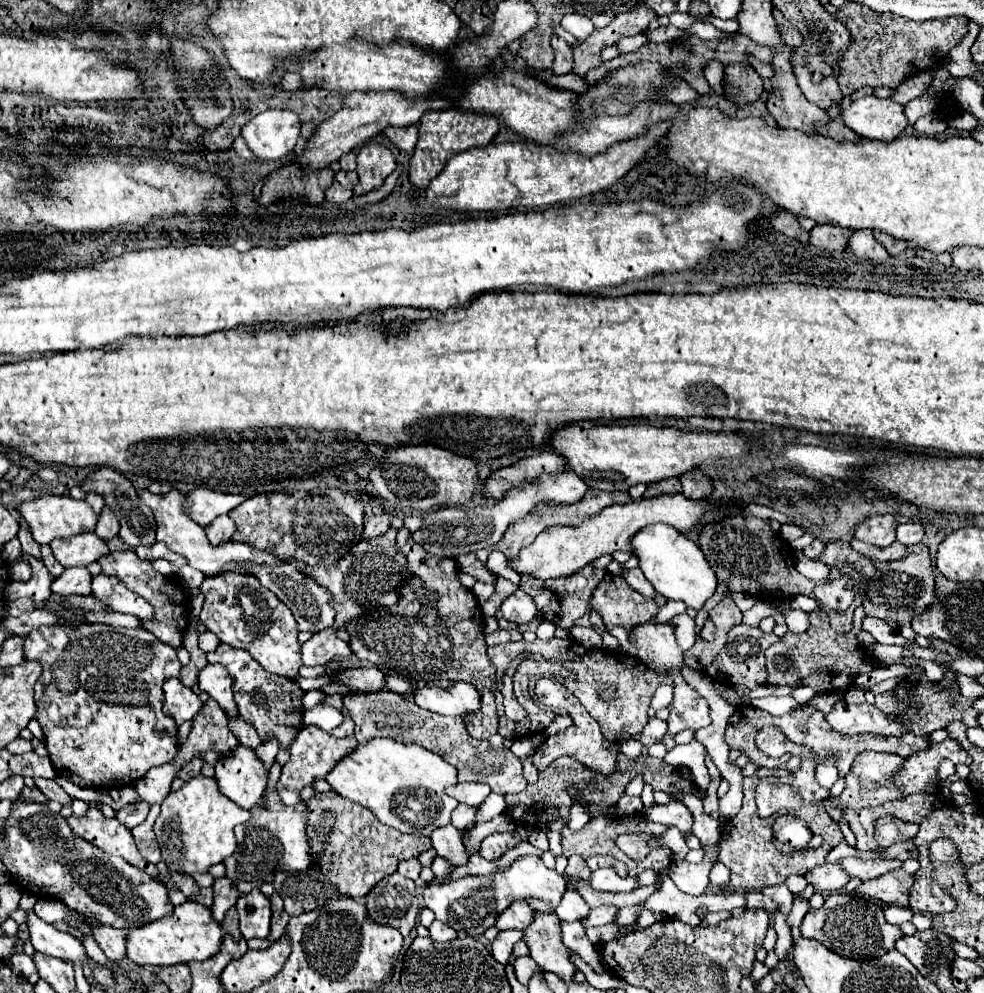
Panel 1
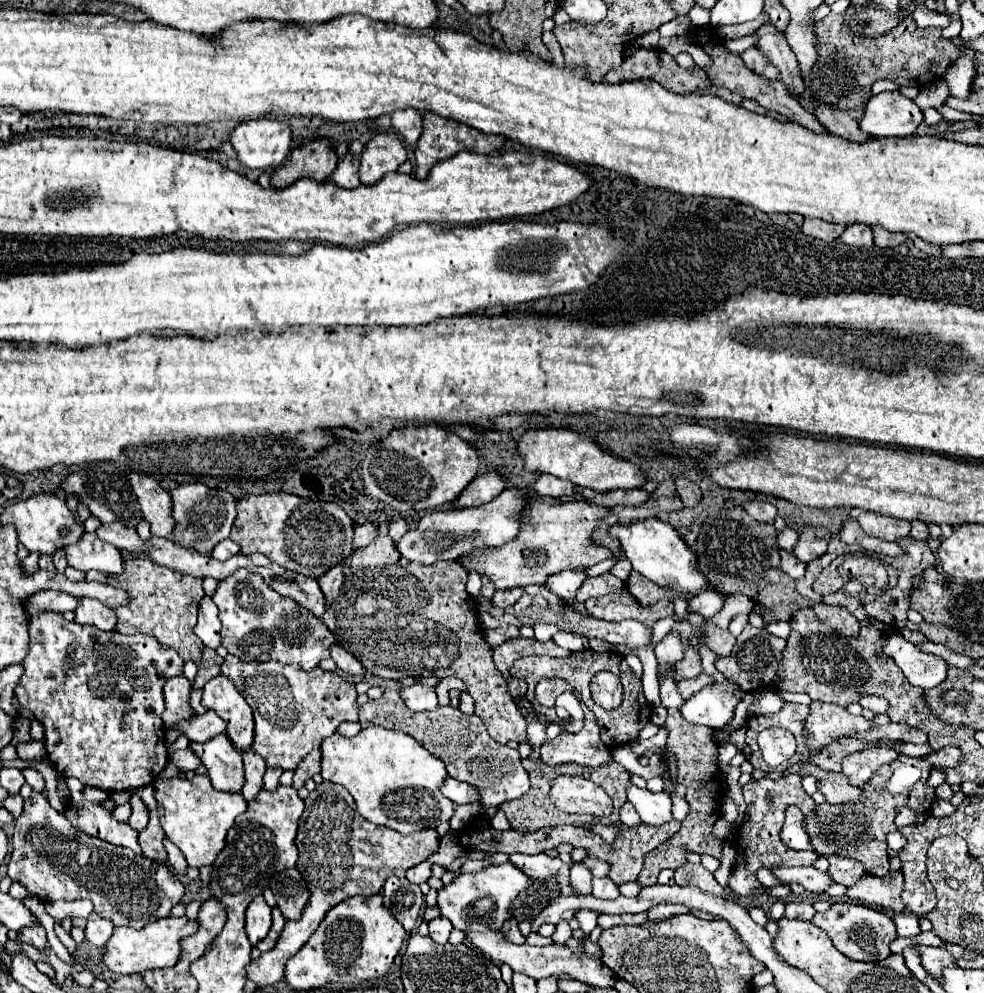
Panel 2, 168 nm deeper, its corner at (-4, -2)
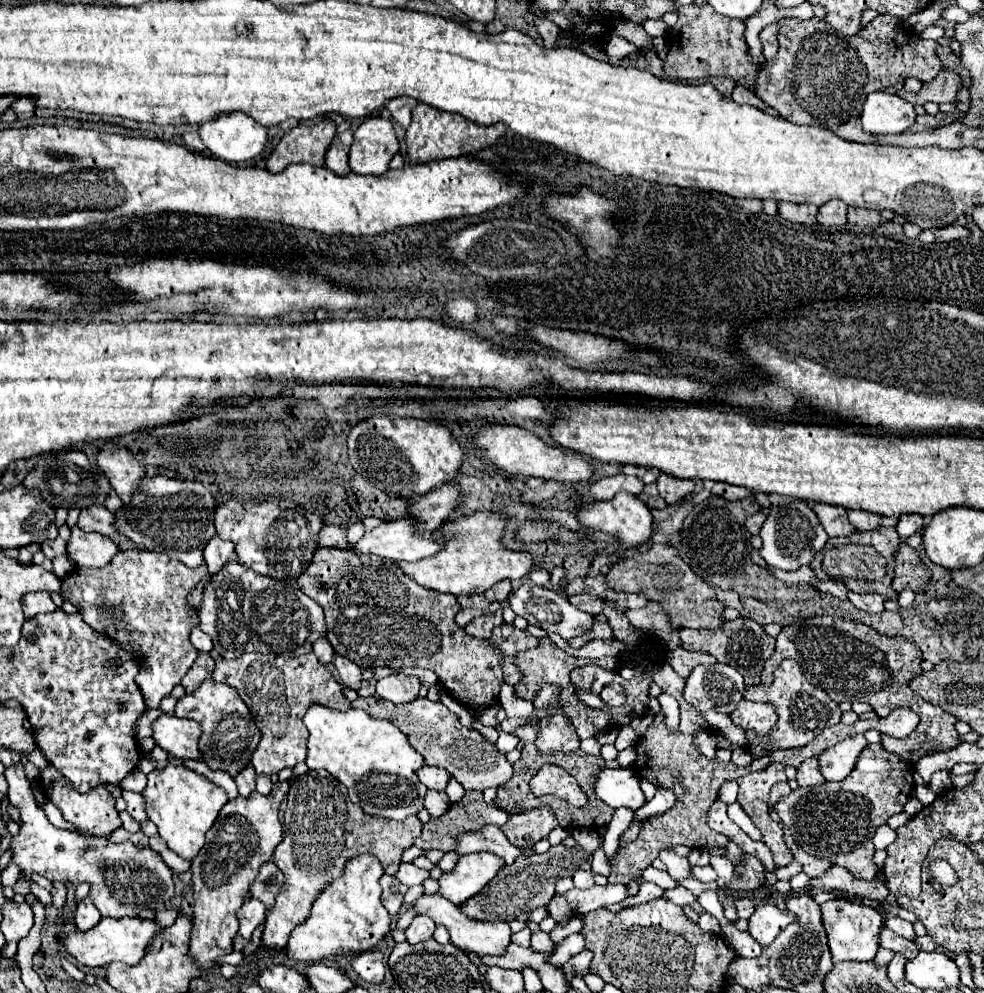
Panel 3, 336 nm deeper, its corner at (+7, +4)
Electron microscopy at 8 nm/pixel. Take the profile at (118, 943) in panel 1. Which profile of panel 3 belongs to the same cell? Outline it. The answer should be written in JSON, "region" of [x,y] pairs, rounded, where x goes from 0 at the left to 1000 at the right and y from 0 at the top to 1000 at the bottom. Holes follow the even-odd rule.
{"region":[[[86,904],[86,906],[82,906],[82,908],[78,910],[76,931],[78,931],[78,937],[80,937],[80,939],[88,939],[88,937],[92,937],[95,933],[99,933],[101,924],[103,924],[103,920],[101,920],[101,916],[97,914],[97,910],[95,910],[92,906]]]}

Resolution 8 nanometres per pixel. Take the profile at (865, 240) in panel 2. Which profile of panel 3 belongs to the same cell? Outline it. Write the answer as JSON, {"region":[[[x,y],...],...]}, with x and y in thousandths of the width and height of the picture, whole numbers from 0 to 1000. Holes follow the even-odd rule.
{"region":[[[842,201],[832,209],[832,226],[836,228],[859,228],[861,226],[861,205],[855,201]]]}

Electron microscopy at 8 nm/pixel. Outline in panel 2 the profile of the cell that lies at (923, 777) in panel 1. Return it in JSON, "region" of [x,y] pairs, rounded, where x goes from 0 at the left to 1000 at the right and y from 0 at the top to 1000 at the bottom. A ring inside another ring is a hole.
{"region":[[[961,751],[959,755],[943,761],[943,763],[925,763],[913,759],[911,765],[898,769],[884,783],[882,792],[876,794],[876,802],[870,808],[860,810],[831,810],[823,822],[817,824],[817,834],[823,842],[827,856],[833,862],[852,860],[860,864],[874,866],[878,870],[880,880],[898,882],[904,876],[902,858],[900,858],[900,840],[909,838],[911,814],[921,812],[931,816],[931,826],[935,828],[937,820],[945,816],[949,806],[949,794],[943,792],[943,779],[949,771],[967,773],[978,767],[978,759],[972,751]]]}

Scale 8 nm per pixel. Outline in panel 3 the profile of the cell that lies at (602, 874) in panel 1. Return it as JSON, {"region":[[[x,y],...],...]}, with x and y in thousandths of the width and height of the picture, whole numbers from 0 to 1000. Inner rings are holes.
{"region":[[[586,876],[582,880],[582,888],[586,894],[590,896],[597,896],[597,894],[603,894],[605,888],[603,888],[603,878],[595,878],[595,876]]]}

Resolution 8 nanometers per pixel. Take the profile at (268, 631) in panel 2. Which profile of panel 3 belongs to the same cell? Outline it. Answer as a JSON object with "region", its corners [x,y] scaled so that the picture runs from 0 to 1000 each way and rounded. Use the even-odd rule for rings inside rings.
{"region":[[[243,566],[229,568],[229,572],[214,582],[214,586],[208,590],[206,604],[221,604],[218,616],[210,618],[210,620],[206,616],[206,606],[204,606],[202,632],[214,640],[218,655],[227,663],[241,663],[247,657],[261,657],[267,653],[271,653],[273,659],[279,659],[279,661],[308,661],[310,657],[316,657],[318,649],[332,638],[328,612],[324,608],[320,608],[314,600],[310,600],[298,588],[294,588],[294,586],[290,588],[288,584],[279,584],[279,582],[261,578]]]}

